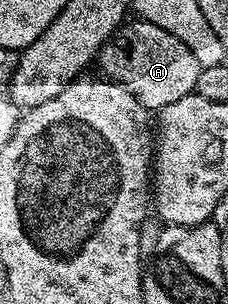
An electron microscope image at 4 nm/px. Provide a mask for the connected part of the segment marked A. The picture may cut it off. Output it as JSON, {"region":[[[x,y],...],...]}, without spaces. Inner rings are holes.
{"region":[[[133,18],[122,23],[117,31],[101,47],[99,63],[106,77],[122,84],[143,107],[159,110],[179,98],[187,98],[197,91],[201,63],[191,50],[175,34],[163,30],[140,18]],[[130,23],[130,24],[129,24]]]}

